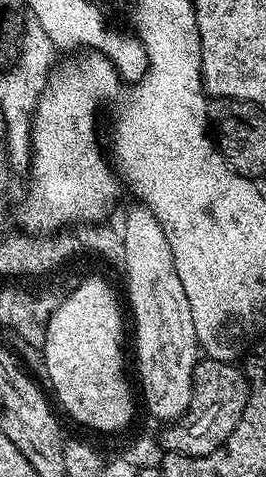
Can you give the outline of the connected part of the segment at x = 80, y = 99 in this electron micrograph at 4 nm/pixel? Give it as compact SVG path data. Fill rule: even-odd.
M91 54L88 60L75 60L72 64L60 63L54 69L51 76L48 78L48 84L44 88L44 93L41 94L39 105L36 107L35 116L31 119L31 169L29 173L29 181L31 180L31 193L24 198L23 204L27 207L27 212L33 219L39 223L38 231L43 234L50 233L52 230L59 230L62 224L75 224L78 220L82 222L99 222L111 212L111 207L115 204L115 199L119 196L119 180L115 177L113 169L107 165L107 160L103 157L103 148L99 145L99 132L95 129L95 115L99 112L99 103L107 99L111 91L115 88L115 80L117 81L116 69L111 62L101 54Z

